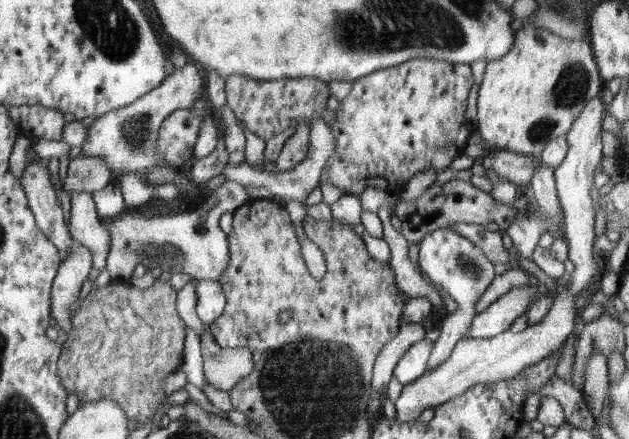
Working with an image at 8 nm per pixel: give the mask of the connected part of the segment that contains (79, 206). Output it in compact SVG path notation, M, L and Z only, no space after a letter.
M70 194L70 220L68 230L74 242L82 242L92 254L92 266L96 270L106 268L106 254L110 250L110 232L104 220L98 216L92 194Z

